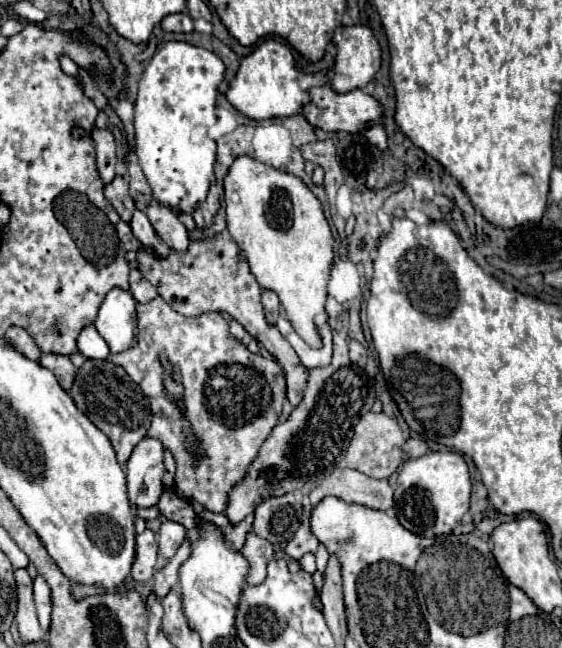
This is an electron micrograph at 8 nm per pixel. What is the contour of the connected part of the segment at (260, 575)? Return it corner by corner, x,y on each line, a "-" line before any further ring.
249,533
241,553
251,563
251,573
247,575
247,583
261,585
267,577
267,563
273,559
273,545
267,539
261,539
261,537
255,537
255,533

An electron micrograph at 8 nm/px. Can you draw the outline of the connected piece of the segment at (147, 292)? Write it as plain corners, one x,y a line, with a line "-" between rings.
139,269
131,271
129,283
131,283
131,295
135,297
137,303
149,303
151,299
157,297
157,289
141,275

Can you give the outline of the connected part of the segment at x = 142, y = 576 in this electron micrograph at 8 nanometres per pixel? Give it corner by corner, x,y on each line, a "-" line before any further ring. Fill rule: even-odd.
145,529
143,533
139,533
137,535
137,557
131,569
131,575
135,581
149,581
153,577
155,565
157,565
157,553
159,553
159,545
157,545
155,533
151,529

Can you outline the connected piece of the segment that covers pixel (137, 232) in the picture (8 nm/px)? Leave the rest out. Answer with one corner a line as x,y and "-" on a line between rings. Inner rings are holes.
139,209
135,211
135,215
133,215
133,219
131,219
131,229
133,229
133,235
135,235
145,247
149,247
149,249
155,251
157,257
165,259
165,257
169,255
171,249
167,249
167,245
163,245
163,243
159,241
159,237
155,237
155,231
151,229
151,223
147,221
147,215
145,215
145,213
139,213

